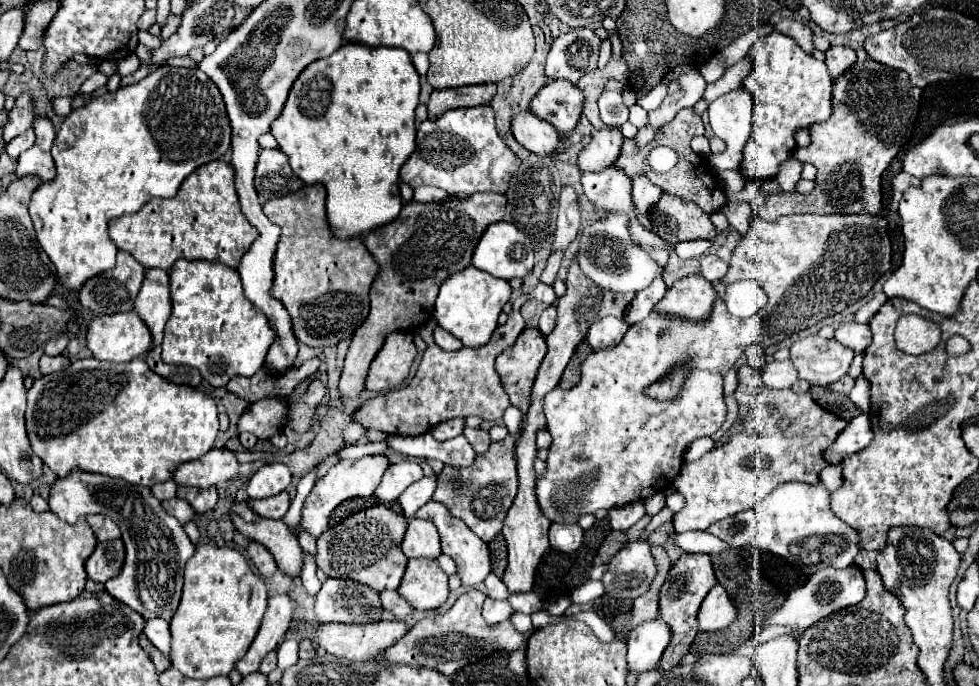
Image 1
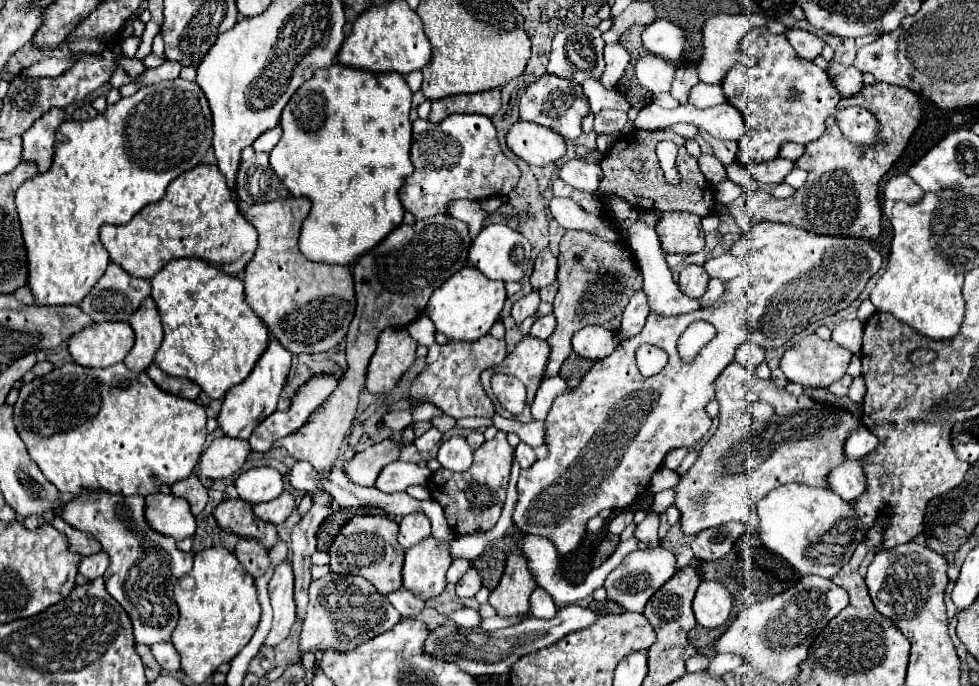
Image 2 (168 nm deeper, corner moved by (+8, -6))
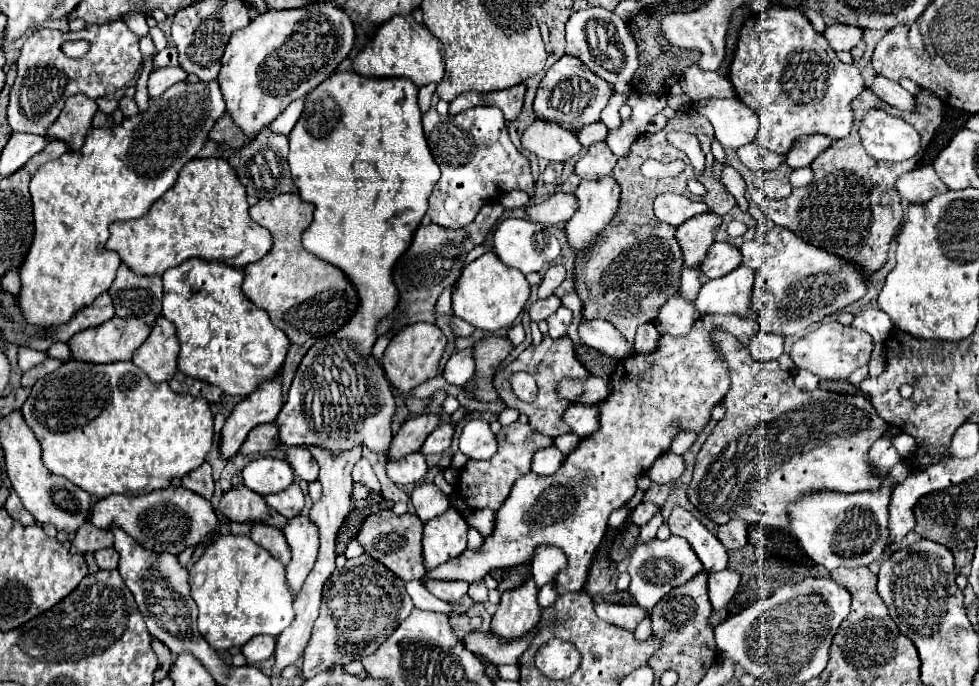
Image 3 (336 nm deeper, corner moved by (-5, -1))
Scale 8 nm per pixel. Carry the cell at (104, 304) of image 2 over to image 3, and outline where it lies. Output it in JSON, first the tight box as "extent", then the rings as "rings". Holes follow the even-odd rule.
{"extent":[108,262,162,326],"rings":[[[122,262],[108,290],[118,318],[140,318],[148,326],[162,316],[162,278],[138,276]]]}

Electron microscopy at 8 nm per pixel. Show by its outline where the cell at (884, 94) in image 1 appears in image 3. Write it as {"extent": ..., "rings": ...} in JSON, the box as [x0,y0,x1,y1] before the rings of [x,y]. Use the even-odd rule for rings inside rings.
{"extent":[760,90,944,276],"rings":[[[864,90],[860,96],[852,100],[854,126],[848,138],[836,140],[834,146],[830,146],[828,150],[824,150],[814,158],[812,162],[814,180],[804,188],[794,188],[794,192],[784,200],[766,198],[760,204],[768,220],[772,220],[778,226],[790,228],[794,234],[798,234],[800,238],[804,238],[814,246],[820,246],[832,254],[838,254],[850,262],[856,262],[864,270],[864,276],[870,276],[884,266],[888,256],[888,246],[902,222],[900,196],[894,190],[896,178],[912,170],[920,160],[920,154],[916,154],[906,162],[894,164],[894,162],[876,162],[872,156],[866,154],[866,150],[858,140],[858,124],[864,112],[870,108],[882,108],[906,120],[908,124],[916,126],[922,138],[922,150],[930,144],[944,114],[944,104],[940,102],[938,96],[934,96],[928,90],[920,90],[920,94],[916,94],[916,110],[908,114],[904,114],[902,110],[896,110],[894,106],[890,108],[886,102],[876,98],[870,90]]]}

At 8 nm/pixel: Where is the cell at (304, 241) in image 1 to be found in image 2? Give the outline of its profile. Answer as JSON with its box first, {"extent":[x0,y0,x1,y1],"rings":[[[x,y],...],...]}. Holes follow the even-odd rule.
{"extent":[243,197,355,355],"rings":[[[287,197],[251,205],[245,213],[245,219],[259,231],[259,247],[243,271],[245,303],[293,355],[325,353],[333,349],[347,335],[347,327],[355,313],[351,269],[313,263],[297,249],[301,223],[309,209],[311,201],[307,197]],[[315,299],[319,299],[319,305],[309,305]]]}

